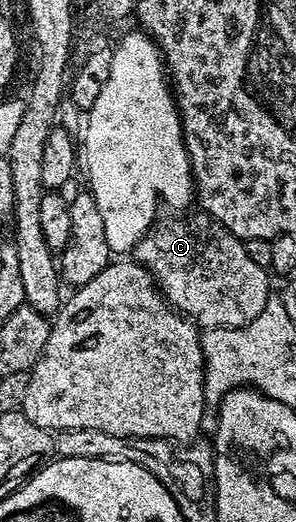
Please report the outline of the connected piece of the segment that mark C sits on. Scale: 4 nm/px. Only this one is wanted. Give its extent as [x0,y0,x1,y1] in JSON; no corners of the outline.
[134,215,272,330]

